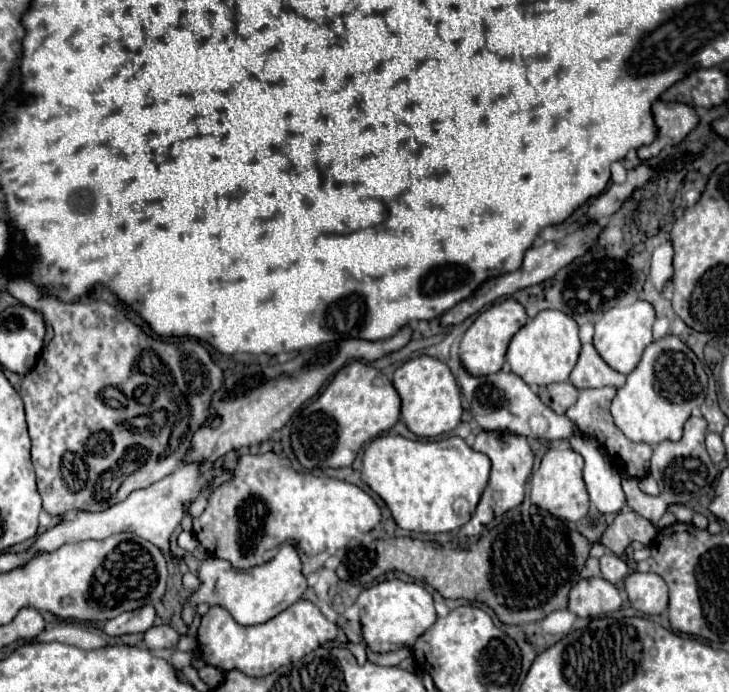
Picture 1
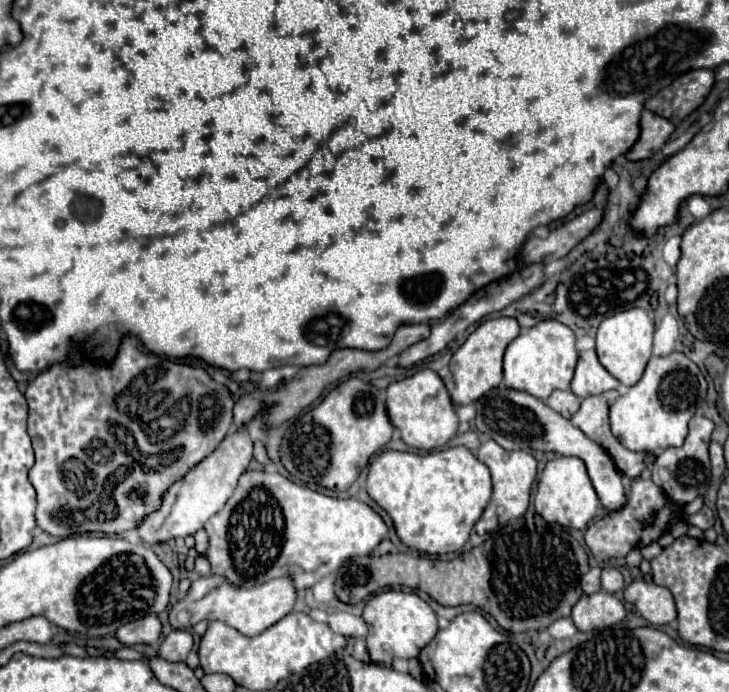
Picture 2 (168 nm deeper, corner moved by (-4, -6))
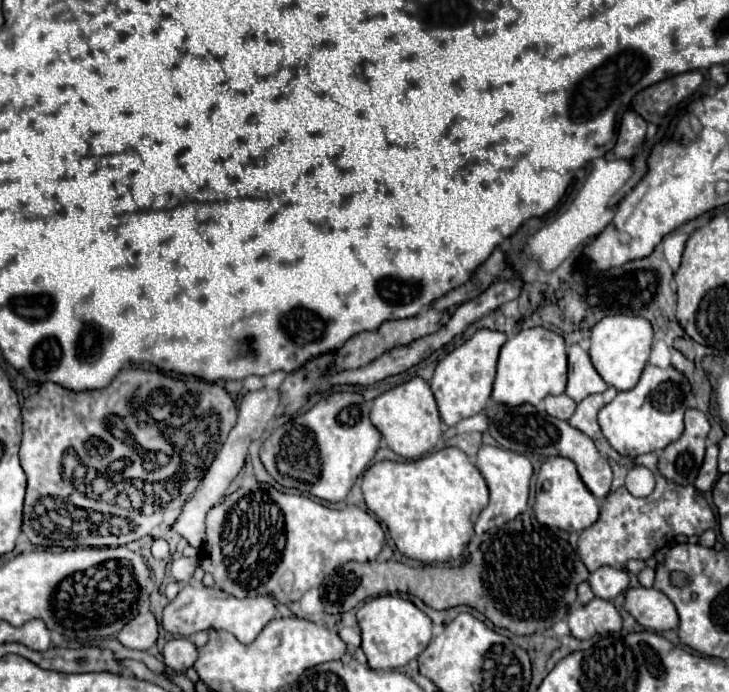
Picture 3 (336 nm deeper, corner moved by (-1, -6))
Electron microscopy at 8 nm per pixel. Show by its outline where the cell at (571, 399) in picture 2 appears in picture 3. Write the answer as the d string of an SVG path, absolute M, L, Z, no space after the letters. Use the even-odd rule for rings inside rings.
M556 395L544 399L544 411L556 419L570 419L576 409L576 403L568 395Z

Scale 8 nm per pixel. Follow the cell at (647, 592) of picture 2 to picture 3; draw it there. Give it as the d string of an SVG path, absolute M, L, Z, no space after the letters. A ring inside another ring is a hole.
M636 587L626 591L626 611L646 629L668 631L678 627L678 613L672 601L658 589Z

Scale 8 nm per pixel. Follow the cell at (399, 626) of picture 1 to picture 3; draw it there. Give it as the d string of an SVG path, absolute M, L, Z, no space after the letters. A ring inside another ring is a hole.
M382 595L368 599L358 609L358 625L362 629L362 651L372 669L398 669L416 659L432 639L432 621L414 603L398 595Z

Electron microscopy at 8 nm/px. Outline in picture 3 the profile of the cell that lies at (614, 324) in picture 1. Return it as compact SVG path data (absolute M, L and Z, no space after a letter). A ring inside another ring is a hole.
M610 315L604 317L598 325L592 329L590 337L590 359L598 375L618 391L632 389L642 369L648 363L652 347L652 325L642 317L628 317L628 315Z

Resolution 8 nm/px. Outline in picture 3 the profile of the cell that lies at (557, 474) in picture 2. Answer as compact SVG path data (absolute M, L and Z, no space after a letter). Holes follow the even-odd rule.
M552 457L542 463L536 479L534 513L538 523L562 531L582 531L598 521L598 501L582 483L576 465L566 457Z

